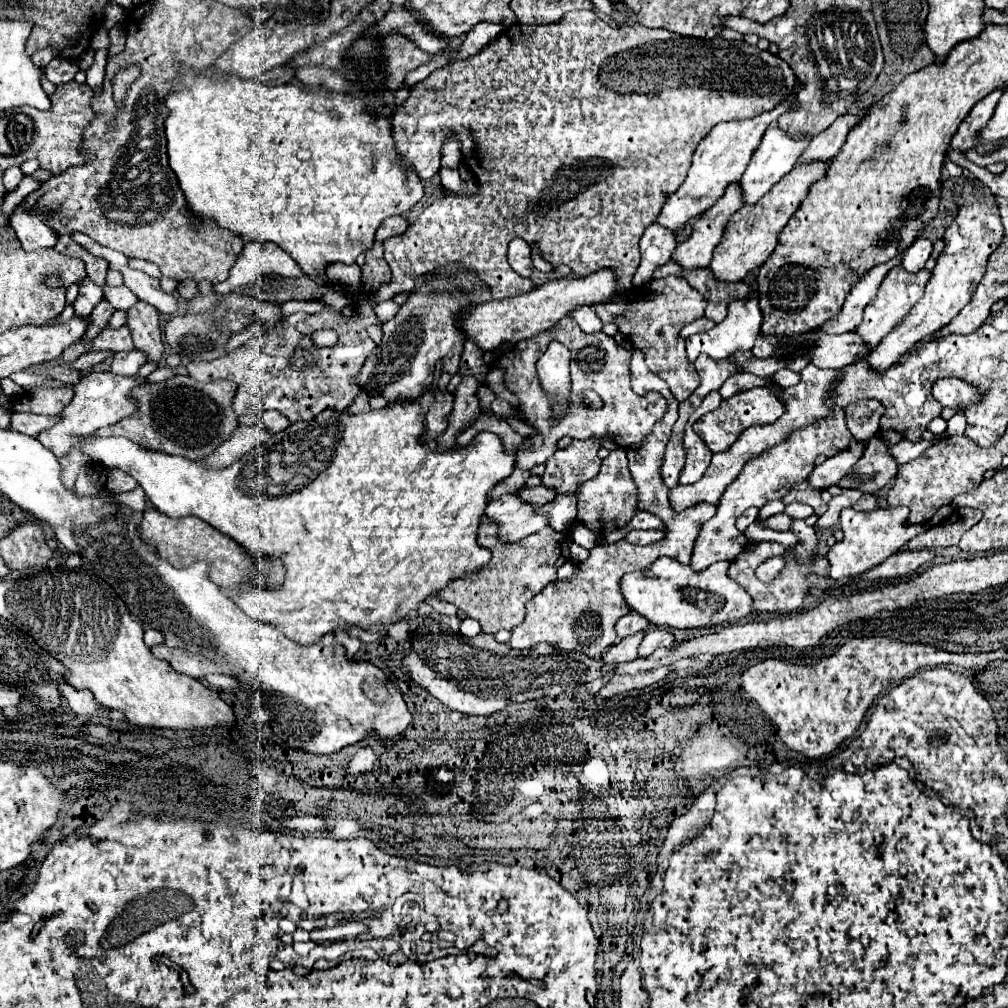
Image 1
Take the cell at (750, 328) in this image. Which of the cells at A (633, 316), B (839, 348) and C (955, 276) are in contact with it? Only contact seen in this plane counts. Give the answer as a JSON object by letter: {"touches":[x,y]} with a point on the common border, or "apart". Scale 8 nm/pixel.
{"A":{"touches":[686,352]},"B":"apart","C":"apart"}

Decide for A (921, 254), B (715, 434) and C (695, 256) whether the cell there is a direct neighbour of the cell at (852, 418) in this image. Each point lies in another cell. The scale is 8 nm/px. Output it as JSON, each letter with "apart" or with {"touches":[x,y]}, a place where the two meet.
{"A":"apart","B":"apart","C":"apart"}

